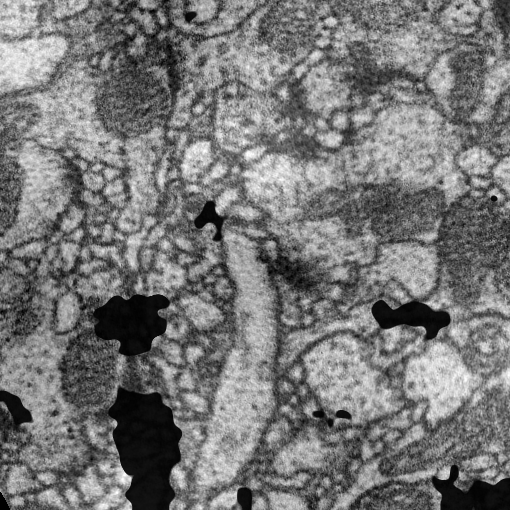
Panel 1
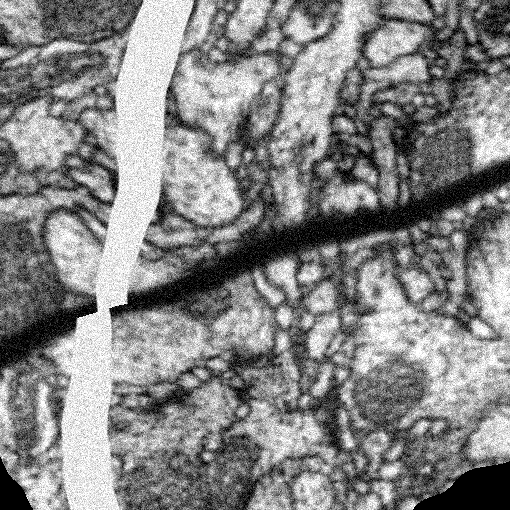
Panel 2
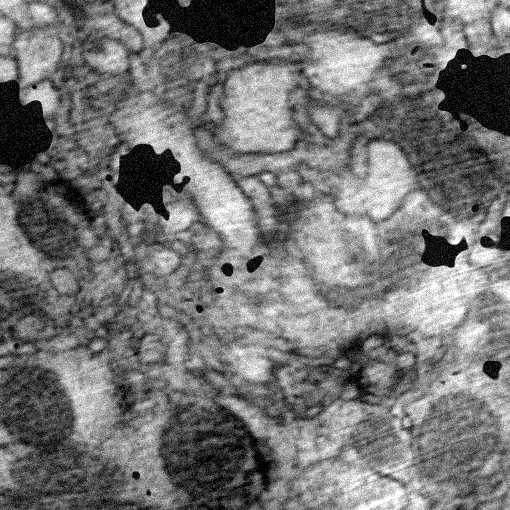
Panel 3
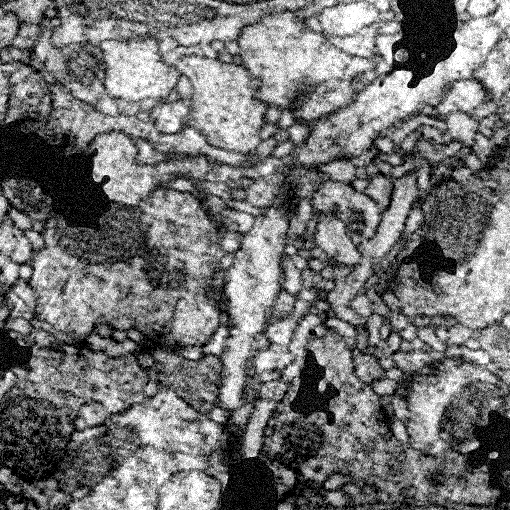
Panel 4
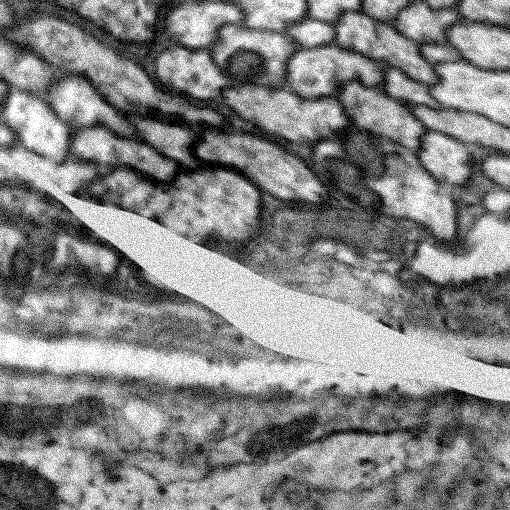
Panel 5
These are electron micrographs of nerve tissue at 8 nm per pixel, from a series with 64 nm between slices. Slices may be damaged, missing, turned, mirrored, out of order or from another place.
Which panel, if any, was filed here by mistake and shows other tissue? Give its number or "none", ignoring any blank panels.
5

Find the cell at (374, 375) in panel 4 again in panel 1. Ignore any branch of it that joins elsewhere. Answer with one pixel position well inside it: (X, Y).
(115, 192)

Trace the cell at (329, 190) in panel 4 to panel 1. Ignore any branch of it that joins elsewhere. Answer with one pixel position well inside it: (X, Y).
(171, 323)

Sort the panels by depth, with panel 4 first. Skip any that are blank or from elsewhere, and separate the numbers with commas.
4, 2, 1, 3

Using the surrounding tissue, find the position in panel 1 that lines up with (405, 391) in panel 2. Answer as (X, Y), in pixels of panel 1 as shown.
(119, 102)

